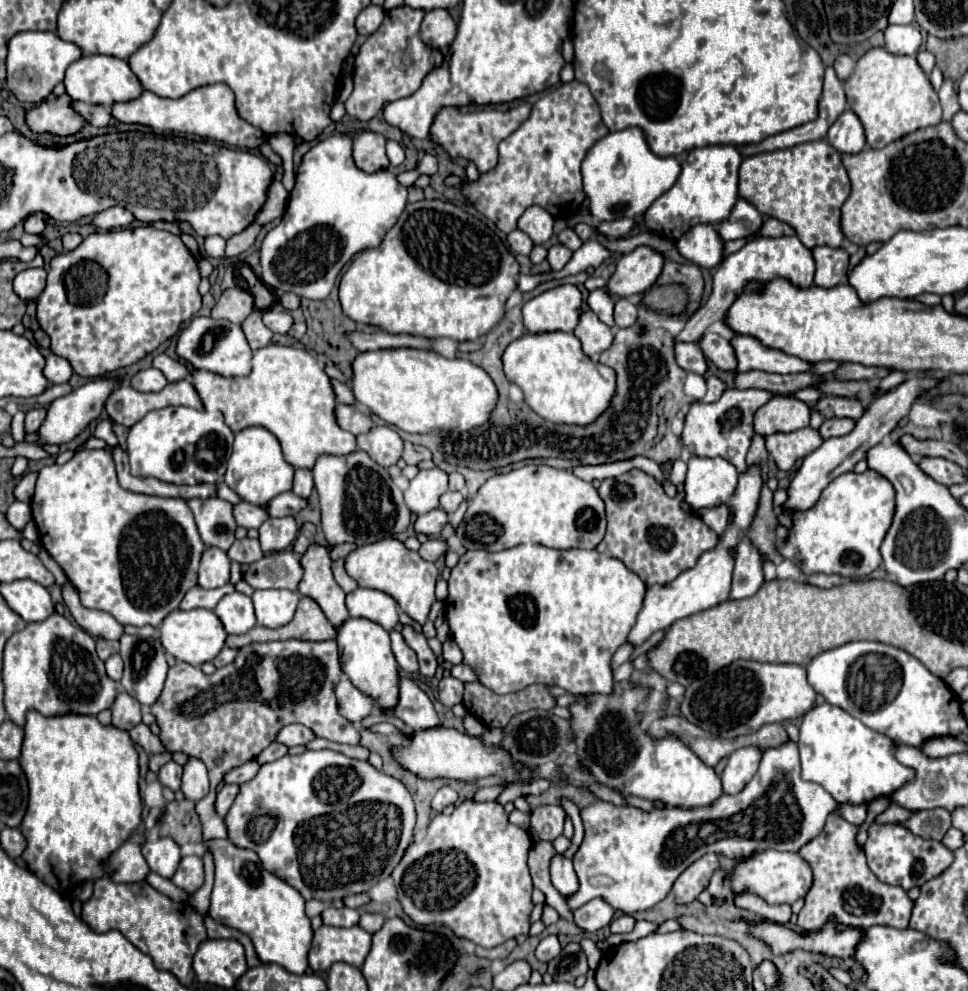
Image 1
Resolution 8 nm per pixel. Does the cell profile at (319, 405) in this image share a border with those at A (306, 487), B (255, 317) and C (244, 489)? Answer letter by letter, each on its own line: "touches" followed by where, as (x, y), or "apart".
A: touches (303, 468)
B: touches (262, 346)
C: touches (275, 438)

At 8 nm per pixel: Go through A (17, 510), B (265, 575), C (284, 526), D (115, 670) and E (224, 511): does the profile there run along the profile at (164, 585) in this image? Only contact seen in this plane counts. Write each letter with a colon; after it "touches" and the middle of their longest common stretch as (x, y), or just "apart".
A: touches (31, 511)
B: apart
C: apart
D: apart
E: touches (195, 523)

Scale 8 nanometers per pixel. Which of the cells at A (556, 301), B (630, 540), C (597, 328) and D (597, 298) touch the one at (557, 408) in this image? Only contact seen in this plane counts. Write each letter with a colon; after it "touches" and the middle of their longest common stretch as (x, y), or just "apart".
A: touches (549, 332)
B: apart
C: touches (581, 346)
D: apart

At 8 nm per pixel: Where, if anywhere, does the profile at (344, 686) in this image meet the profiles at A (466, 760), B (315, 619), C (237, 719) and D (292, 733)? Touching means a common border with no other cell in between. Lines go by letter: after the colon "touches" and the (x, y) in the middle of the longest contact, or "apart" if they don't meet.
A: apart
B: apart
C: touches (336, 702)
D: apart

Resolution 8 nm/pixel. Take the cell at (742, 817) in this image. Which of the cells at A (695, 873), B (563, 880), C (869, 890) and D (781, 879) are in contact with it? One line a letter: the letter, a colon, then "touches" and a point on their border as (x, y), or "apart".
A: touches (691, 864)
B: touches (577, 878)
C: touches (820, 832)
D: touches (766, 850)

